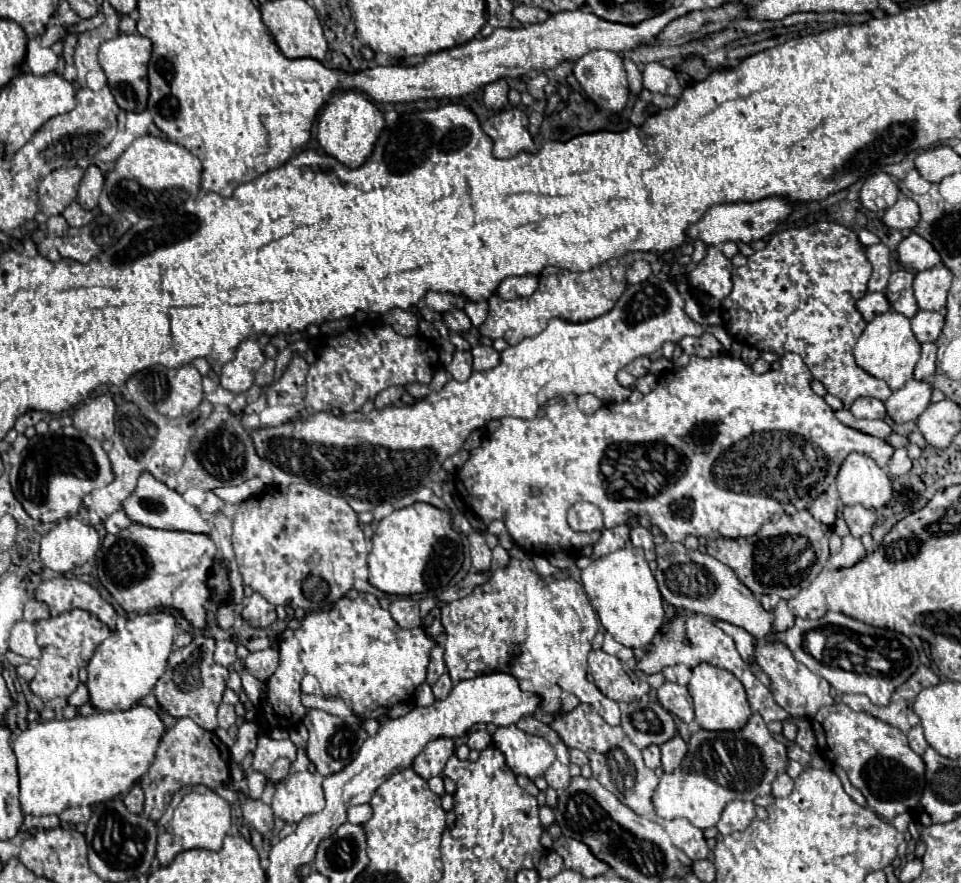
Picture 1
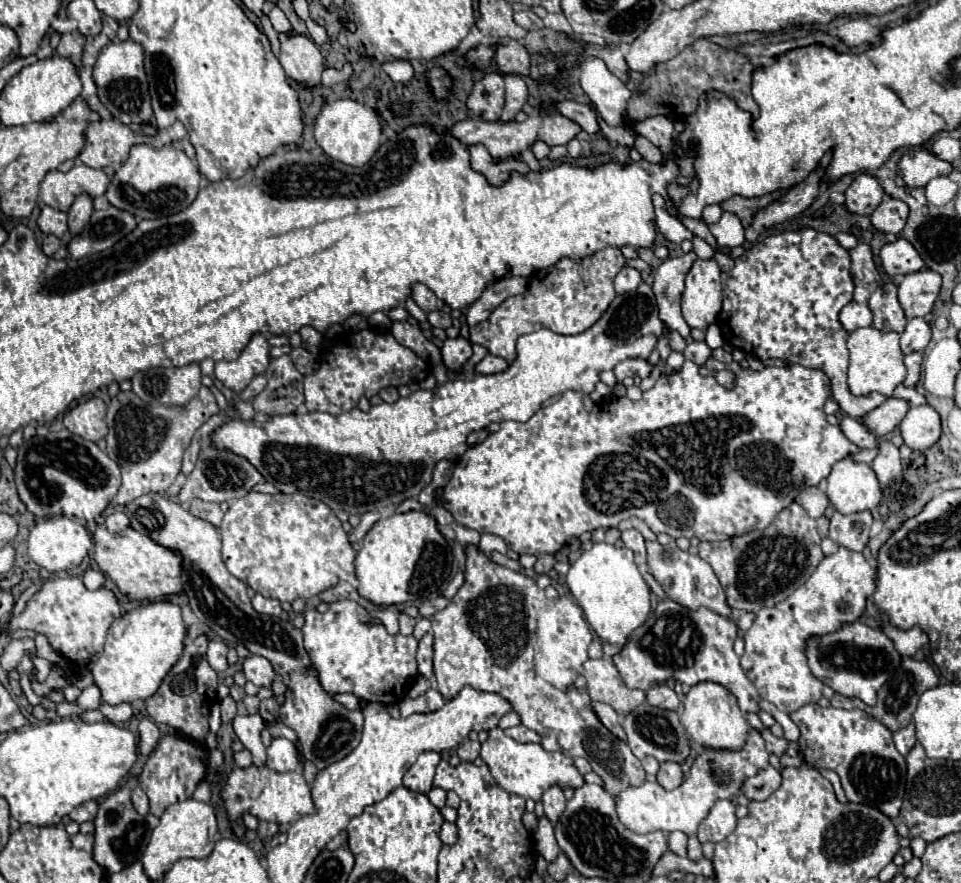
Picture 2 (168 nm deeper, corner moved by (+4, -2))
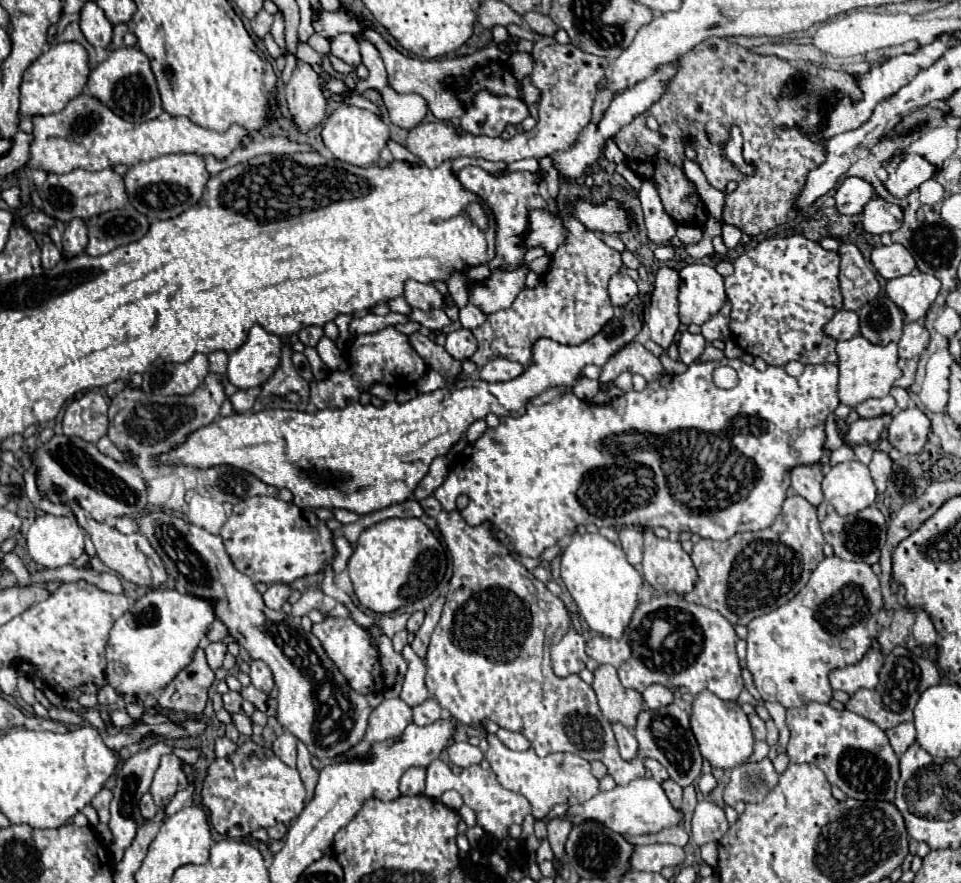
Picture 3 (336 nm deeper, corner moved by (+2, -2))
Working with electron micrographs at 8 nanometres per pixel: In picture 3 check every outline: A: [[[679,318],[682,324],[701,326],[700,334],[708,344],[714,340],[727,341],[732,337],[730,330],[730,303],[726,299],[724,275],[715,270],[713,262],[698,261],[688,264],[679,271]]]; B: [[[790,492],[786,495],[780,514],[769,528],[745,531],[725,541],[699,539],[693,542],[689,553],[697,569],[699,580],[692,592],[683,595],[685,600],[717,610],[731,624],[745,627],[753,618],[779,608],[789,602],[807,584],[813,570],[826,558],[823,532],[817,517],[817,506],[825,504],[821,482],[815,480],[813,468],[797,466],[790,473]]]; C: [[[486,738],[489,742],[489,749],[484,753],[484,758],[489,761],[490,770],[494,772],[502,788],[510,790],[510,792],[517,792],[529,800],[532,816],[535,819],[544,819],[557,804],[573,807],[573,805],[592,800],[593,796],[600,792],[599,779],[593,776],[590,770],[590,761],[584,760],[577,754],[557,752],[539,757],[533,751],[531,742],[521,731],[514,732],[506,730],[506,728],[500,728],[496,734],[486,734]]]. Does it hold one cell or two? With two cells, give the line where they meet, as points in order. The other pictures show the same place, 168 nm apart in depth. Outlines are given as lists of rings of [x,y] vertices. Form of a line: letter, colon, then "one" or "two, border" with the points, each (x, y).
A: two, border (727, 300), (714, 314), (701, 326)
B: two, border (790, 492), (804, 497), (816, 509)
C: two, border (496, 732), (496, 735), (512, 749), (531, 749)

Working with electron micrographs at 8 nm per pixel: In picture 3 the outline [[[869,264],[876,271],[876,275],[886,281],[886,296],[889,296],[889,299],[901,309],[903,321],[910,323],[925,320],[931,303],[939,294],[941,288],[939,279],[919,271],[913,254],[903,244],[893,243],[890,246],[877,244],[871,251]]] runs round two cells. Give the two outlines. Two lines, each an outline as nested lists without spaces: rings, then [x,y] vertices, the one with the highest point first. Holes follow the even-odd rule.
[[[893,243],[890,246],[877,244],[871,251],[869,264],[876,275],[885,281],[911,274],[917,269],[913,254],[903,244]]]
[[[919,269],[885,282],[886,296],[901,309],[906,323],[925,320],[940,288],[941,282],[936,276],[923,273]]]

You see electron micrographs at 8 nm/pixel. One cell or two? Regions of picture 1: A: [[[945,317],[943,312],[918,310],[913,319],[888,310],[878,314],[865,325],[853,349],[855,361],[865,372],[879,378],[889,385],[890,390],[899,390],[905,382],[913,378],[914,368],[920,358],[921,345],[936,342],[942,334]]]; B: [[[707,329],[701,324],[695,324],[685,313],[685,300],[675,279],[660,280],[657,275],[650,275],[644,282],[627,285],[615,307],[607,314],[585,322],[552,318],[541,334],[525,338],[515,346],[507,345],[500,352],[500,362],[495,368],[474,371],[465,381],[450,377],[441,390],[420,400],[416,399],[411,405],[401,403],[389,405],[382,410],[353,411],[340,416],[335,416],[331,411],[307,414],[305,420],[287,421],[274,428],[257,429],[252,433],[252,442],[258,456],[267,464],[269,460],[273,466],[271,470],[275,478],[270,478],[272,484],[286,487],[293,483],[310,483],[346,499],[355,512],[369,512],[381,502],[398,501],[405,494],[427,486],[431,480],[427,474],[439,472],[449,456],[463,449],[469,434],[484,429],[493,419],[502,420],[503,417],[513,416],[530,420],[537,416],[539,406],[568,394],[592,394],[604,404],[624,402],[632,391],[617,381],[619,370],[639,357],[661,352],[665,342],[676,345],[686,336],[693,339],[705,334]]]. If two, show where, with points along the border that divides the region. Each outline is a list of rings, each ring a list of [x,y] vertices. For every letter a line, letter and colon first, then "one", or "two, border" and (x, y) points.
A: two, border (911, 319), (910, 327), (914, 337), (921, 344)
B: one

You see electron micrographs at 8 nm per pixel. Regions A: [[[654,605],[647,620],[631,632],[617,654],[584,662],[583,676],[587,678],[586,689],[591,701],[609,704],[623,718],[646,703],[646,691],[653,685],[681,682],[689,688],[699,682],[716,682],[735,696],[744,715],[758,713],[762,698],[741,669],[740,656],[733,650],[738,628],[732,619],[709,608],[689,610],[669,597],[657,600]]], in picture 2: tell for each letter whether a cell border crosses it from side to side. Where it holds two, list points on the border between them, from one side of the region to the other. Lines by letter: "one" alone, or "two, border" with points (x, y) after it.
A: two, border (610, 657), (622, 681), (628, 687), (645, 691)

